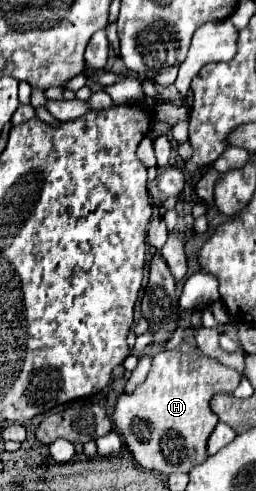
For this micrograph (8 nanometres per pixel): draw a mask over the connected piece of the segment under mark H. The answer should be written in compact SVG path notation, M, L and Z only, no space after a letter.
M184 346L182 350L162 350L152 358L152 368L146 380L132 392L120 394L118 404L114 410L114 426L120 432L122 440L126 442L128 450L136 458L136 462L148 470L156 470L160 474L172 472L190 472L196 464L206 458L206 442L212 434L214 426L218 424L218 416L210 410L210 400L218 392L234 392L240 384L240 372L218 364L218 360L210 360L198 352L194 346Z

